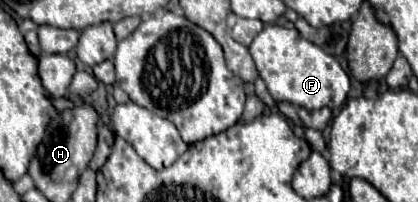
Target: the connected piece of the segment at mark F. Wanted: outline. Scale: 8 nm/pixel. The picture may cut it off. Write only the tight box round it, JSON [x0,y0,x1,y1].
[249,25,349,111]

